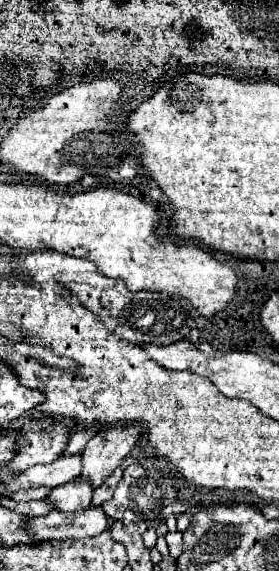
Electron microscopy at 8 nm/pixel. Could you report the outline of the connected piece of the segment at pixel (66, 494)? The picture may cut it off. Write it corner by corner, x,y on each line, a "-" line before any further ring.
73,479
61,487
51,489
51,493
45,497
45,501
51,503
55,511
79,513
89,507
91,497
93,497
93,489
89,487
89,483

